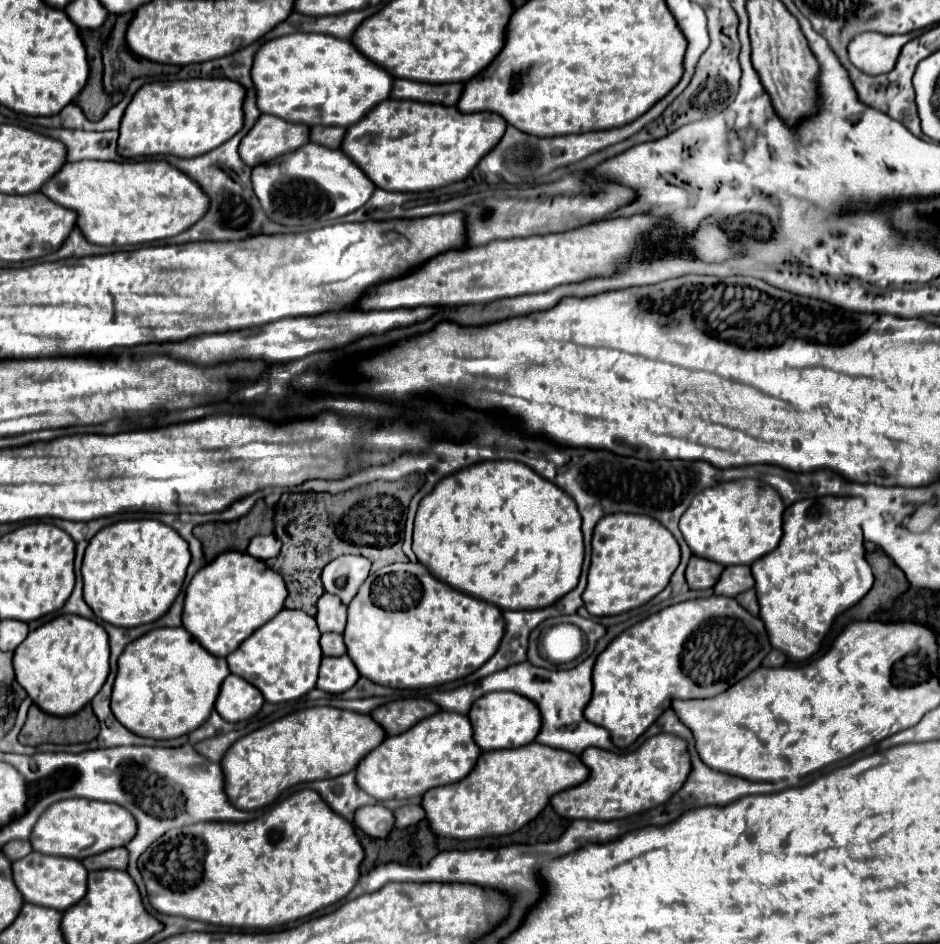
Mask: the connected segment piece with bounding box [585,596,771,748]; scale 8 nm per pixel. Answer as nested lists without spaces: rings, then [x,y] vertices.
[[[709,596],[673,604],[621,632],[597,656],[593,666],[593,696],[585,708],[585,718],[609,730],[611,742],[617,748],[627,748],[669,708],[671,700],[713,698],[725,692],[735,682],[759,668],[769,650],[771,644],[767,640],[763,620],[751,616],[737,604],[735,598],[729,600],[725,596]]]

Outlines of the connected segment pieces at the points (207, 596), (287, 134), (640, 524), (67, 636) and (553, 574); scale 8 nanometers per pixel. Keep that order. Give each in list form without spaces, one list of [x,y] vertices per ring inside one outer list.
[[[223,552],[213,562],[203,566],[197,576],[193,576],[191,584],[187,586],[185,606],[183,606],[183,628],[195,636],[195,640],[205,646],[213,656],[227,656],[231,654],[247,636],[251,636],[257,628],[269,622],[277,612],[283,610],[283,602],[287,598],[287,588],[283,578],[265,568],[263,562],[255,560],[249,554],[241,552]]]
[[[265,116],[255,122],[255,126],[245,134],[239,146],[241,160],[247,166],[265,164],[285,152],[293,152],[309,142],[309,126],[289,124],[277,116]]]
[[[625,512],[607,514],[597,522],[591,552],[587,588],[583,592],[583,602],[591,616],[611,616],[643,606],[669,584],[681,558],[677,540],[659,520]]]
[[[57,616],[33,630],[15,650],[13,668],[27,696],[47,714],[79,712],[101,690],[109,674],[109,638],[103,626],[83,616]]]
[[[491,460],[491,462],[479,462],[473,464],[469,468],[463,468],[447,478],[443,478],[431,494],[427,494],[417,510],[415,516],[415,532],[413,532],[413,552],[417,556],[417,560],[421,564],[425,564],[429,568],[429,572],[439,578],[441,582],[449,584],[451,588],[457,588],[469,596],[481,598],[489,604],[499,606],[501,610],[537,610],[537,608],[545,608],[549,604],[553,604],[555,600],[559,600],[561,596],[565,596],[567,592],[571,592],[577,582],[579,582],[579,574],[581,574],[581,566],[583,566],[583,534],[581,534],[581,522],[579,522],[579,512],[577,506],[573,504],[573,500],[561,492],[561,488],[557,488],[555,484],[551,484],[549,480],[537,476],[537,472],[533,472],[529,466],[521,464],[521,462],[513,462],[513,460]]]

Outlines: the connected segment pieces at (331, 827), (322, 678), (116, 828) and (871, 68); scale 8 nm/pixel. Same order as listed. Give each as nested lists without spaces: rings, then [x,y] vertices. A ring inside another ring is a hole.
[[[297,790],[249,822],[199,822],[165,832],[139,858],[149,904],[171,916],[215,926],[277,928],[345,898],[359,880],[363,846],[351,822],[337,816],[313,790]]]
[[[347,654],[339,658],[323,658],[317,688],[331,694],[341,694],[349,690],[357,682],[357,678],[359,672]]]
[[[69,798],[59,800],[51,804],[37,820],[33,832],[31,832],[31,846],[33,850],[41,854],[53,854],[53,856],[69,856],[83,860],[93,854],[101,854],[109,848],[125,846],[127,840],[131,840],[137,832],[137,824],[133,816],[121,808],[119,804],[109,802],[93,802],[85,798]]]
[[[865,32],[849,42],[849,60],[865,74],[891,72],[901,48],[913,38],[913,34],[879,34]]]

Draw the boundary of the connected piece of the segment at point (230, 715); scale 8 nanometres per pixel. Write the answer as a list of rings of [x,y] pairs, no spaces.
[[[229,674],[225,678],[225,682],[221,684],[221,692],[217,696],[215,710],[219,712],[219,716],[223,720],[239,722],[239,720],[247,720],[253,714],[257,714],[261,710],[263,702],[265,700],[263,700],[261,692],[257,692],[257,688],[253,688],[253,684],[249,684],[241,676]]]

